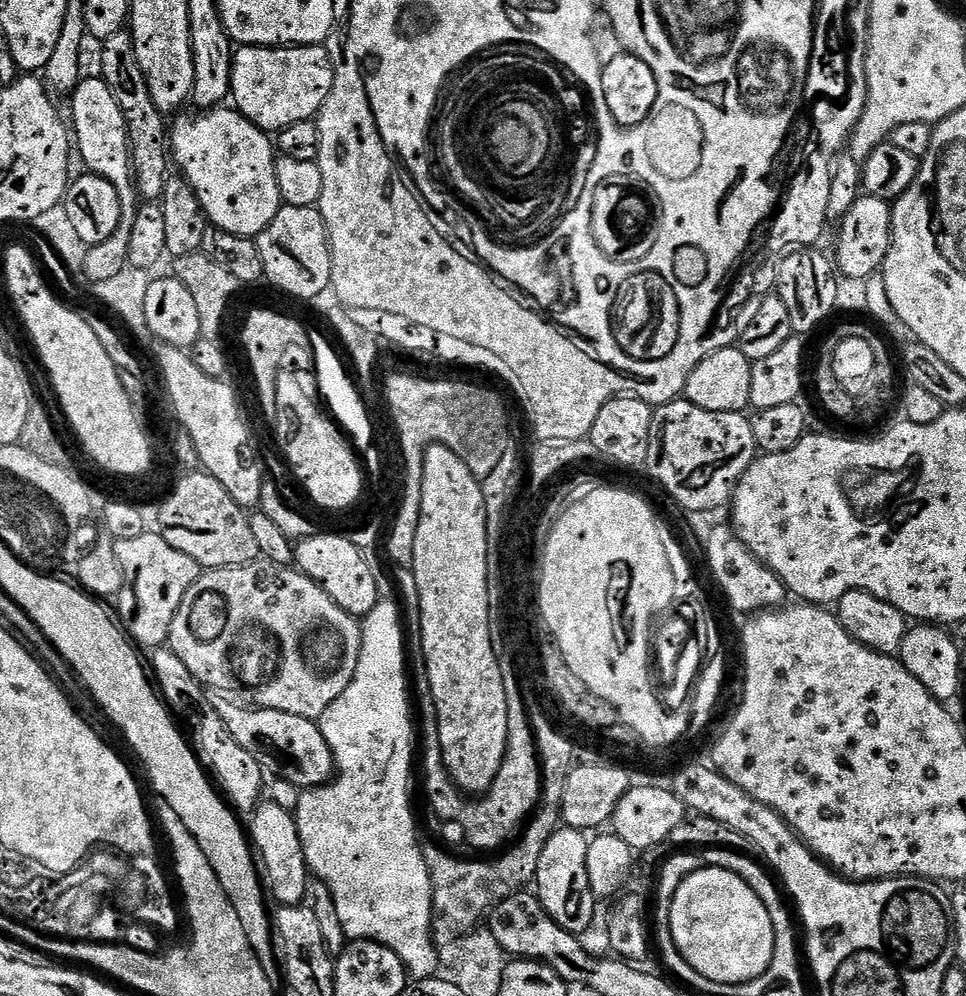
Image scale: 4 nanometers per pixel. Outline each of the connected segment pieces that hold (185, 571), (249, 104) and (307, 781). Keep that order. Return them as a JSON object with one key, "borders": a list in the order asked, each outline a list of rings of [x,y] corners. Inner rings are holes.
{"borders":[[[[145,530],[138,538],[115,541],[114,558],[118,560],[122,574],[120,591],[114,603],[120,607],[118,620],[123,631],[141,649],[155,650],[165,647],[174,614],[178,614],[178,606],[182,606],[186,590],[190,590],[190,586],[194,586],[200,576],[200,564],[194,562],[190,554],[174,550],[174,546],[170,546],[170,542],[166,542],[166,538],[162,538],[156,530]]],[[[240,46],[232,58],[231,103],[250,122],[254,122],[263,132],[275,134],[294,122],[313,119],[332,89],[334,82],[334,60],[328,57],[324,46]]],[[[228,698],[217,699],[215,705],[217,714],[230,730],[234,742],[238,742],[242,750],[254,757],[261,768],[269,773],[276,772],[272,774],[279,779],[289,780],[301,790],[323,788],[333,779],[336,759],[332,757],[330,746],[317,721],[280,710],[241,706]]]]}

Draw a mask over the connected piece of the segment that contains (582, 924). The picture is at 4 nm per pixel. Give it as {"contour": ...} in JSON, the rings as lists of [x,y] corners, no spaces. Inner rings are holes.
{"contour":[[[561,826],[554,838],[546,842],[542,858],[538,858],[538,874],[534,881],[535,895],[539,896],[540,905],[548,911],[550,918],[554,918],[554,922],[558,922],[562,930],[575,934],[583,934],[591,926],[598,905],[587,874],[589,841],[589,837],[581,829]]]}

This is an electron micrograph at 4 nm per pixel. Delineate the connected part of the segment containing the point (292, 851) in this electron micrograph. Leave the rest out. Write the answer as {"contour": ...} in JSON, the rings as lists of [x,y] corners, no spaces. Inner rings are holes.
{"contour":[[[264,802],[256,809],[251,820],[250,840],[258,853],[258,860],[266,877],[266,888],[271,899],[273,896],[277,900],[275,903],[280,906],[301,903],[305,899],[306,880],[310,873],[308,864],[304,860],[304,847],[298,834],[295,815],[282,810],[282,806]]]}

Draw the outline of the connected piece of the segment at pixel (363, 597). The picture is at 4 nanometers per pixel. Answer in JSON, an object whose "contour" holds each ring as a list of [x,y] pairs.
{"contour":[[[324,532],[308,536],[305,540],[299,541],[294,548],[294,564],[299,571],[313,580],[346,614],[357,618],[363,618],[374,610],[374,606],[382,599],[378,594],[378,582],[374,582],[374,574],[363,560],[360,548],[356,545],[355,539],[344,536],[335,536],[332,532]]]}

